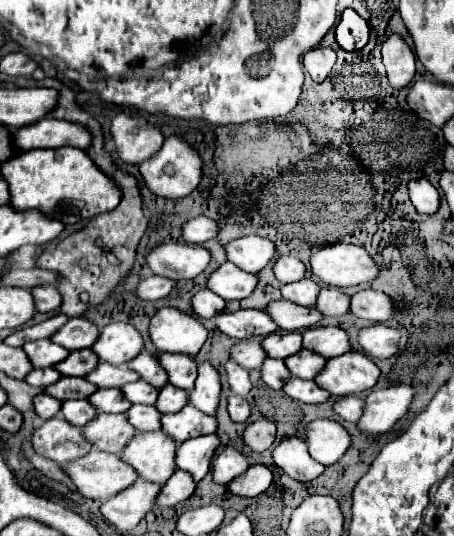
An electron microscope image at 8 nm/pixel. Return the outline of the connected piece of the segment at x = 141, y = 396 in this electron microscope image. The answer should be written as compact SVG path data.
M135 381L135 383L123 385L123 387L121 387L121 393L123 393L123 397L129 399L131 403L153 405L153 403L155 403L155 395L159 393L159 389L147 387L147 383L143 383L143 381Z

